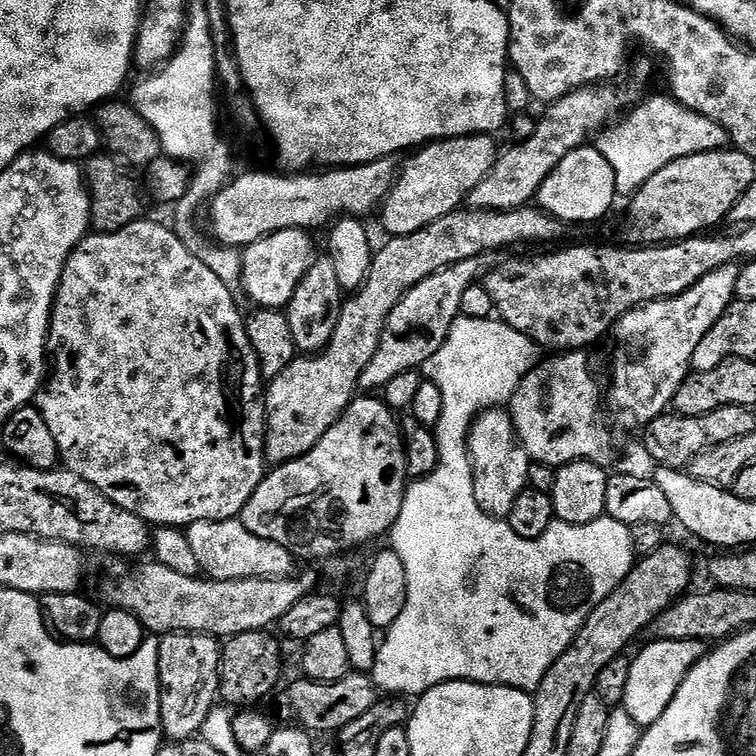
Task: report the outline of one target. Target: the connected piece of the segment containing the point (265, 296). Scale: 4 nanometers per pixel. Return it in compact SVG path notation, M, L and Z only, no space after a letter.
M302 228L278 230L278 234L270 234L243 249L240 257L240 284L245 294L253 300L253 305L287 309L290 298L294 298L298 290L298 282L302 282L314 259L312 240L308 236L311 235Z

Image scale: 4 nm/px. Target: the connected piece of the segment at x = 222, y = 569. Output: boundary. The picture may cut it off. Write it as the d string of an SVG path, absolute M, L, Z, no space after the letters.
M239 518L218 522L196 522L187 529L190 547L198 558L201 573L210 580L275 580L293 575L294 557L278 542L252 534Z

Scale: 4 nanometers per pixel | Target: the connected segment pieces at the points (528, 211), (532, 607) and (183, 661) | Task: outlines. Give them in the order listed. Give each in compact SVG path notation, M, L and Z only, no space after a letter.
M529 206L509 212L457 210L414 234L385 239L385 244L375 249L364 285L341 304L332 341L321 352L297 355L278 378L267 381L263 393L265 461L275 466L302 458L302 454L314 450L322 434L342 418L360 388L362 370L366 370L370 358L378 354L390 310L394 310L418 282L446 266L466 262L466 258L488 256L515 244L552 244L563 238L564 231L564 222L539 206Z
M457 316L455 322L450 326L448 340L438 350L434 358L430 358L424 364L423 375L434 386L438 386L439 393L442 394L442 418L438 418L436 427L436 441L438 442L438 454L440 455L440 465L425 480L413 480L407 485L402 510L398 518L392 523L390 533L391 551L402 558L402 566L406 566L406 606L402 606L402 614L398 614L398 622L394 622L383 633L376 650L376 661L373 663L372 683L384 694L395 694L400 698L419 698L425 692L431 690L442 683L450 683L452 680L464 680L470 683L490 684L498 687L514 687L527 693L535 693L536 688L546 678L546 670L562 658L562 654L574 642L580 627L590 618L590 614L616 587L624 581L626 574L630 574L634 563L634 553L632 551L632 530L629 525L611 520L609 516L603 515L600 519L589 524L561 524L554 522L542 534L542 538L537 540L527 540L518 538L514 530L510 530L507 519L498 516L488 516L478 506L474 498L474 482L472 481L472 461L468 459L468 431L472 429L472 424L481 412L487 412L489 408L499 408L512 403L512 395L518 390L522 378L530 374L542 359L542 349L539 344L526 334L514 330L504 320L499 318L489 318L486 320L475 320L465 316Z
M170 632L159 637L158 674L160 675L160 721L169 741L191 740L203 729L206 718L218 704L220 690L221 641L197 632Z

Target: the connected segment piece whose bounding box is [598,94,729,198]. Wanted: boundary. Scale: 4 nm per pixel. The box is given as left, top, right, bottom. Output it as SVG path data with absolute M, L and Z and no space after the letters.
M671 95L656 96L645 104L638 104L598 136L598 149L613 167L616 191L621 197L632 197L643 184L654 178L654 174L658 174L658 170L662 170L662 166L670 166L670 162L690 154L719 152L729 143L728 133L718 126L718 122L691 112Z

